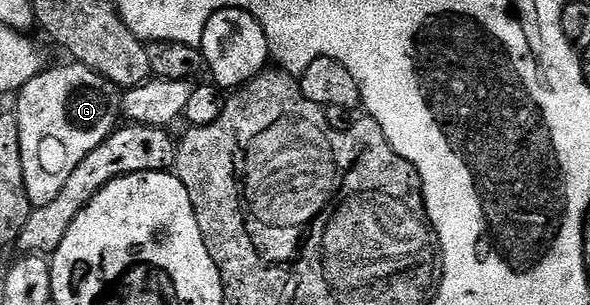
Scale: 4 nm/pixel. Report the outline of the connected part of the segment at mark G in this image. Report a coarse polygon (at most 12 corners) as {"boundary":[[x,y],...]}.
{"boundary":[[83,63],[17,92],[31,208],[120,123],[119,88]]}

